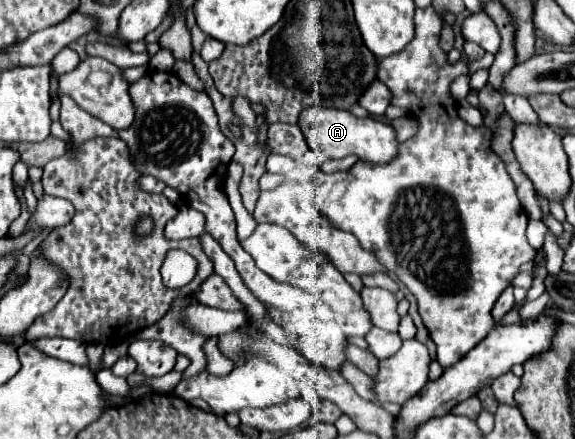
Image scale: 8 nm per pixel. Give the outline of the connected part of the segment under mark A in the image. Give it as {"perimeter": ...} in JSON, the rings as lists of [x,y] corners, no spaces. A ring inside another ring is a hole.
{"perimeter":[[[313,105],[301,113],[299,127],[305,133],[309,147],[313,151],[323,153],[329,159],[341,159],[347,155],[357,155],[361,161],[371,161],[375,165],[383,165],[383,163],[389,163],[395,155],[399,155],[399,141],[397,141],[395,129],[391,125],[381,123],[381,121],[371,119],[371,117],[357,119],[349,111]]]}

